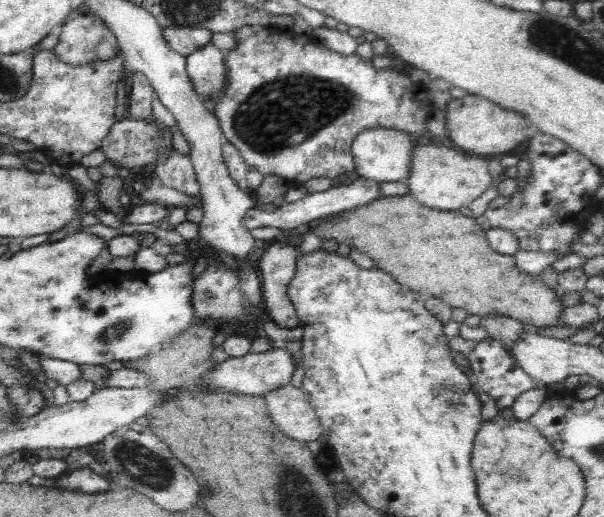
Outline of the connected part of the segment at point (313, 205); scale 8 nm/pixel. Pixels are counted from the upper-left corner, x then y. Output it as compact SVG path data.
M359 177L348 185L331 186L326 191L308 194L304 199L296 201L296 203L284 202L274 212L260 211L255 207L251 208L246 213L246 216L242 218L242 224L248 230L256 229L256 227L277 227L284 230L294 229L295 227L309 227L315 221L331 215L338 215L341 212L354 210L356 207L367 205L380 197L380 183L378 181Z

